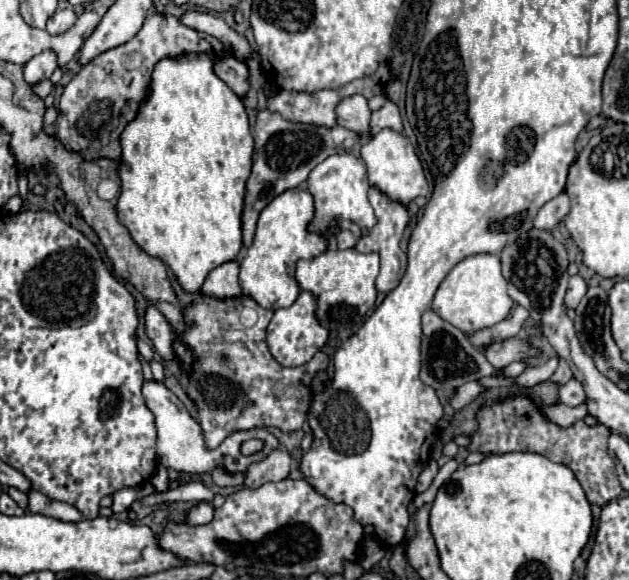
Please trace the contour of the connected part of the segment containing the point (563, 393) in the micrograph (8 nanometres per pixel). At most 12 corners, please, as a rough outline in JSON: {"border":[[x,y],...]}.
{"border":[[576,379],[558,391],[558,403],[578,407],[584,403],[584,389]]}

